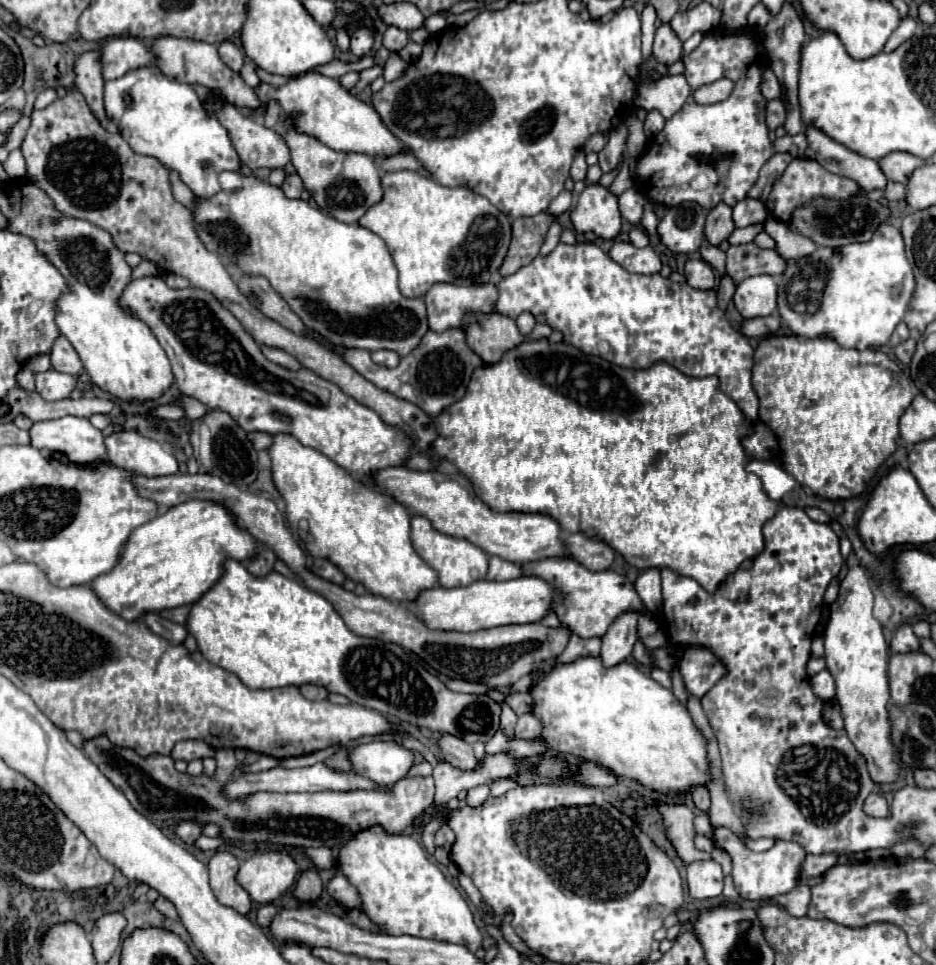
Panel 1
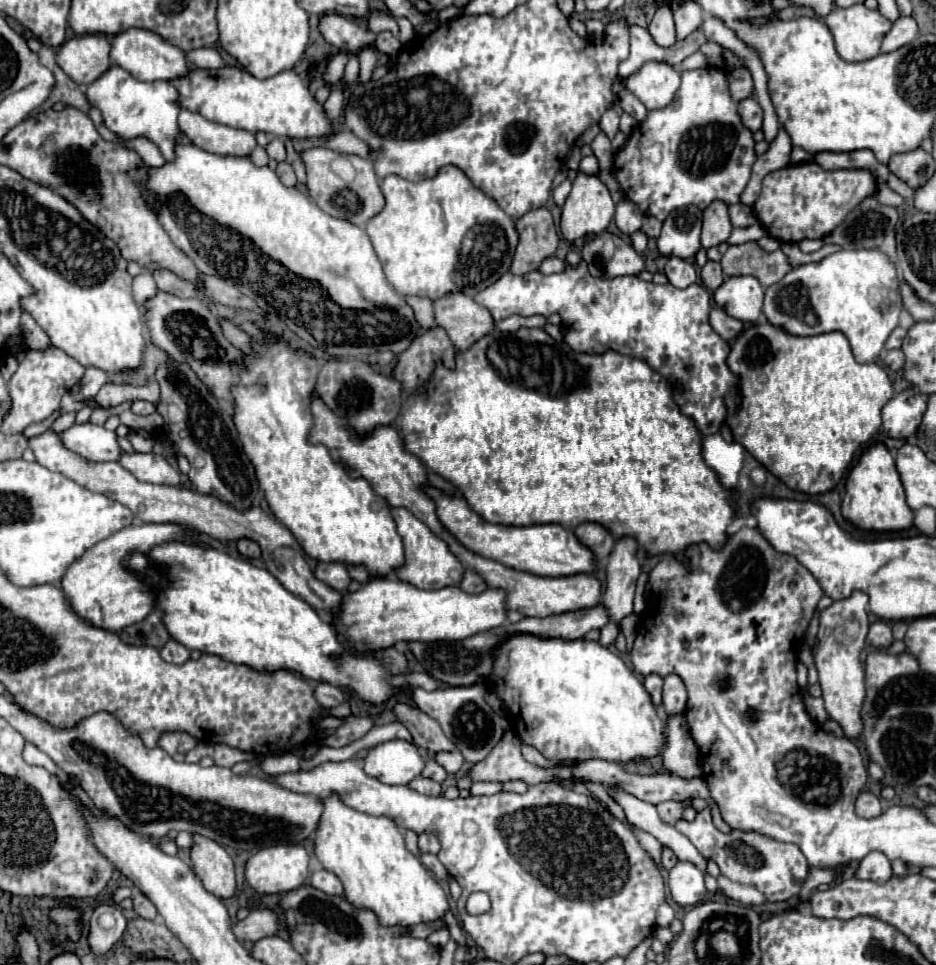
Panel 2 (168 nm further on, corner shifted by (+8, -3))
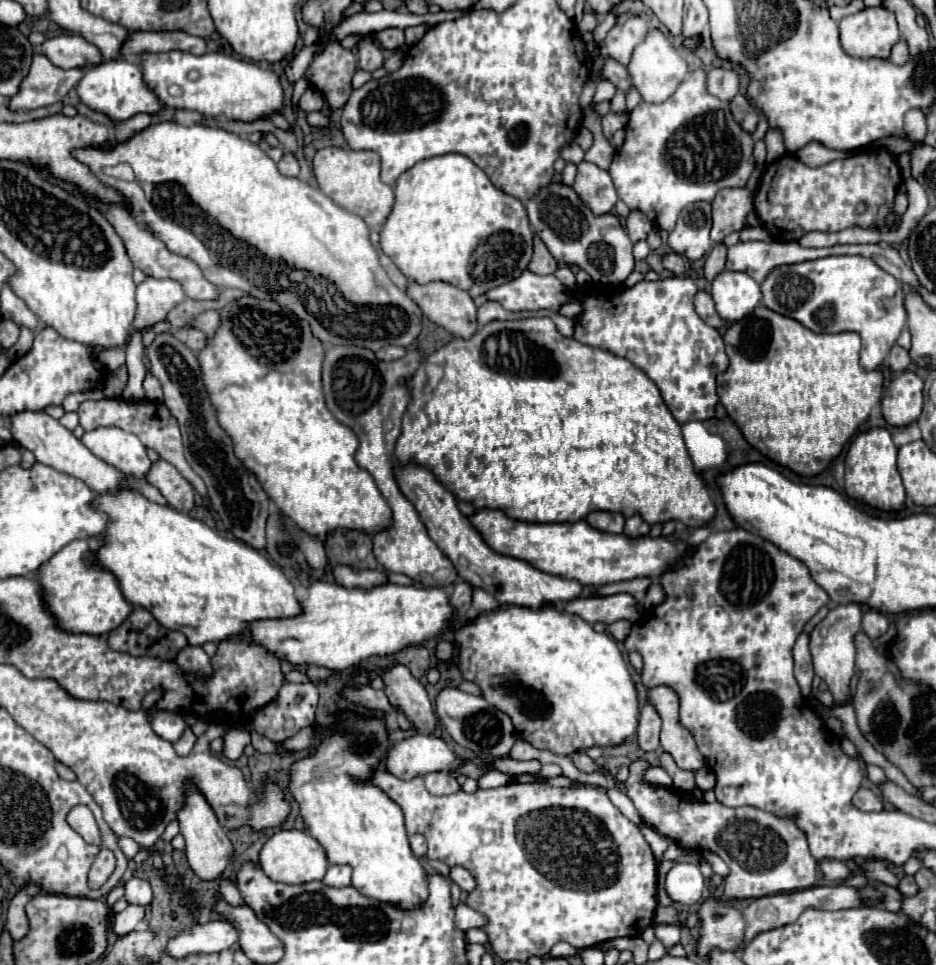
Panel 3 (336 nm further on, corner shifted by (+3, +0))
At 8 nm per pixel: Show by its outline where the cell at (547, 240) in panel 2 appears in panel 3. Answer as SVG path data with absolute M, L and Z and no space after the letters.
M534 235L534 255L532 255L528 269L536 275L550 275L558 269L558 261L552 257L552 253L546 249L546 245L536 235Z

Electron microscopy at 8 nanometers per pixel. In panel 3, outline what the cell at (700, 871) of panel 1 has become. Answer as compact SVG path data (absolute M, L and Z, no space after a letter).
M676 861L666 875L666 891L676 903L694 905L702 899L704 893L704 877L696 863L680 863Z

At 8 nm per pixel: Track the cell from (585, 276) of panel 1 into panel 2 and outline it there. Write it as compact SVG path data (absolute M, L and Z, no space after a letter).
M581 262L577 268L567 266L565 272L561 272L561 274L551 274L551 276L545 276L545 274L541 274L541 272L529 272L529 274L525 274L525 276L515 276L515 274L507 272L507 276L501 276L495 284L491 284L491 286L485 288L485 290L481 290L481 292L475 296L475 302L481 304L481 306L485 306L485 308L491 312L493 320L503 320L503 318L509 318L509 316L513 316L513 314L533 316L533 312L541 312L543 316L549 316L549 314L557 312L557 314L561 316L561 320L563 320L565 342L567 342L575 352L605 352L605 350L617 350L617 352L631 354L631 356L637 356L637 358L645 360L655 372L663 374L663 376L671 382L671 386L683 386L683 390L687 392L687 400L675 400L675 404L679 406L679 410L681 410L685 416L693 418L695 426L699 428L699 432L701 432L703 436L719 432L721 424L725 422L725 416L727 416L727 408L725 408L725 402L723 402L725 394L731 394L731 396L735 398L735 402L739 402L739 396L737 396L737 376L735 376L735 374L727 368L727 364L725 364L725 358L727 358L727 352L729 352L729 344L727 344L721 336L717 336L717 332L711 328L711 324L709 324L709 320L707 320L707 312L711 310L711 296L709 296L709 292L707 292L701 284L691 284L691 286L687 286L687 288L681 290L681 288L675 288L675 286L671 286L671 284L657 286L657 284L653 284L653 282L643 282L643 280L639 280L637 276L623 276L623 278L615 278L615 280L595 280L595 278L587 272L587 266Z

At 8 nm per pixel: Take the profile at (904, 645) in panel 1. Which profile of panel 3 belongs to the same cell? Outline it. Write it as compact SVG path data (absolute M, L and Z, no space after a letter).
M868 611L862 617L862 629L870 639L878 639L888 629L888 619L880 611Z

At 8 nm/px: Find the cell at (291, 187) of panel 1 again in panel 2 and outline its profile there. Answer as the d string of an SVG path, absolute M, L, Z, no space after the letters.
M279 162L277 164L277 168L275 168L275 172L277 172L277 176L279 176L279 180L285 184L285 186L295 186L295 172L293 172L293 168L287 164L287 162Z

